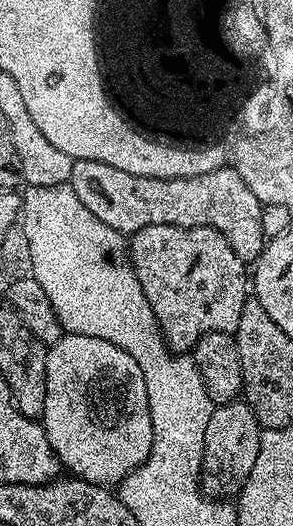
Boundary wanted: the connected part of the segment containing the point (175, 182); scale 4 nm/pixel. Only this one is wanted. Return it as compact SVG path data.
M78 158L71 168L68 183L88 212L126 236L155 224L215 228L246 264L257 259L267 241L265 218L261 215L263 203L233 168L222 168L203 176L152 178L123 172L123 168L111 168L111 164Z

